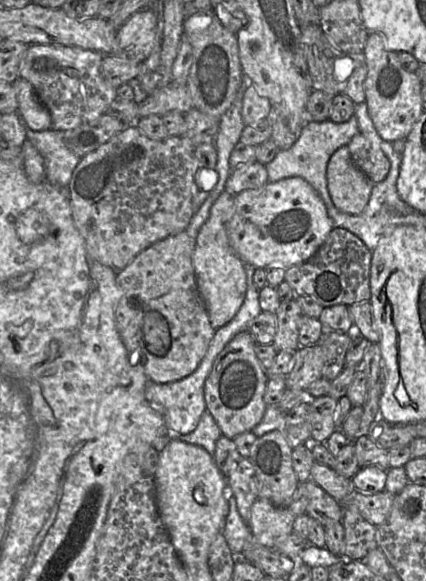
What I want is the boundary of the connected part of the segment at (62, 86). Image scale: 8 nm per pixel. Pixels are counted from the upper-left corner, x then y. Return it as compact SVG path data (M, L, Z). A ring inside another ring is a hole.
M29 45L19 65L19 77L28 81L51 115L51 129L66 131L105 114L117 99L117 89L101 74L103 54L78 46Z

